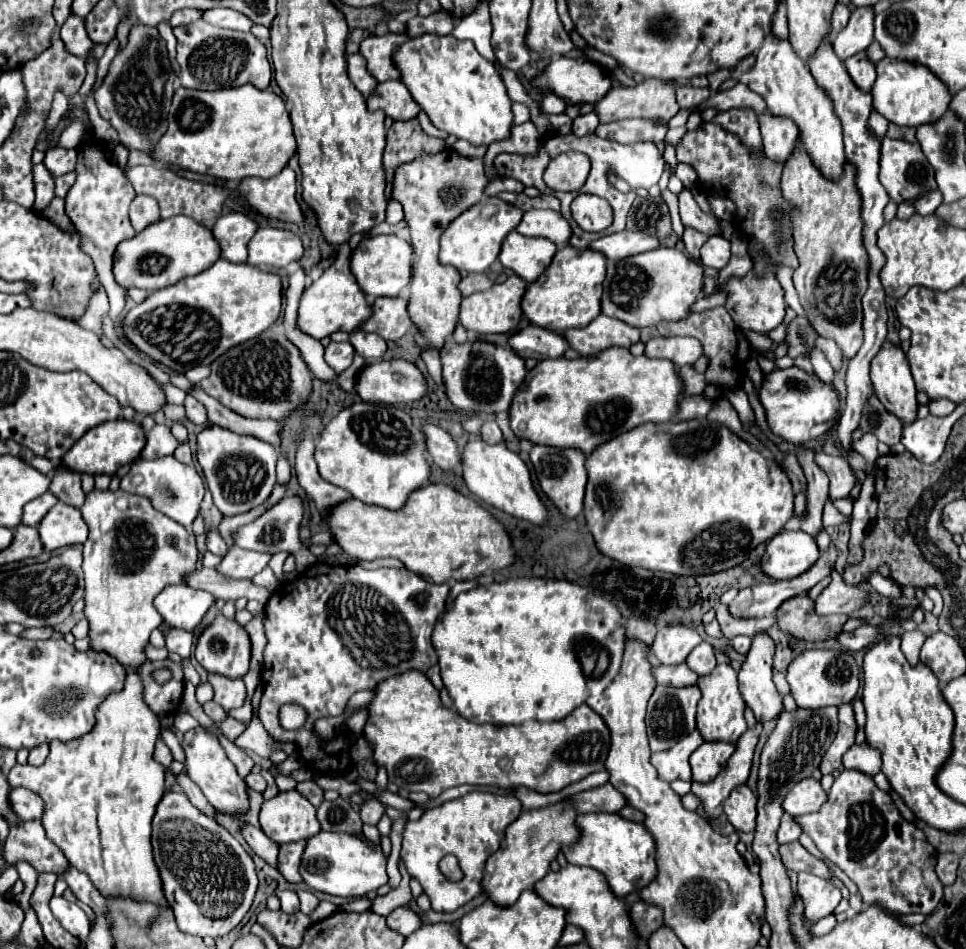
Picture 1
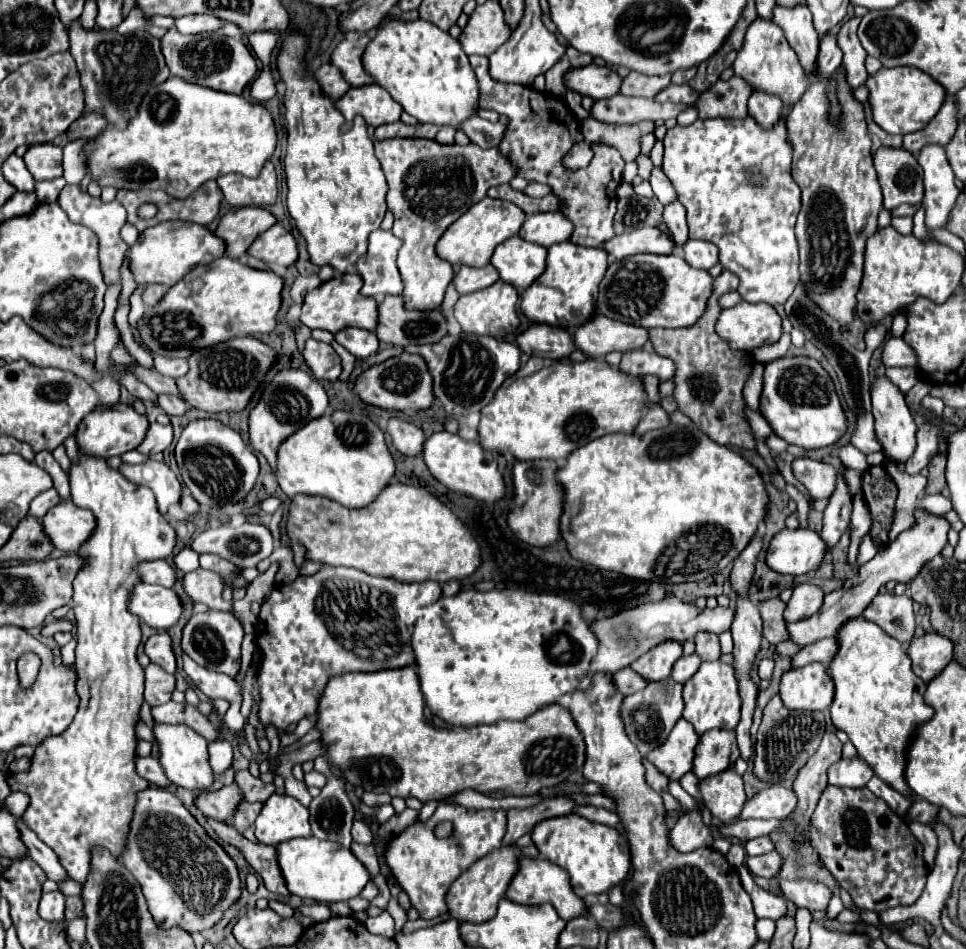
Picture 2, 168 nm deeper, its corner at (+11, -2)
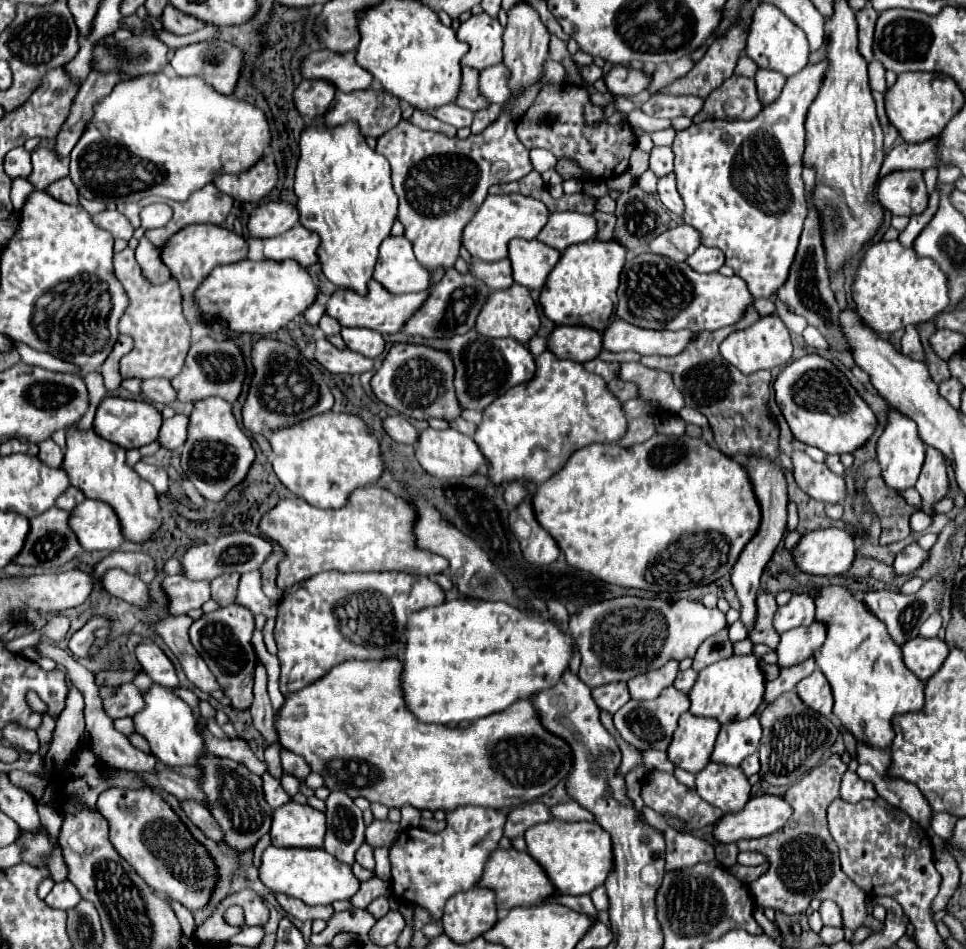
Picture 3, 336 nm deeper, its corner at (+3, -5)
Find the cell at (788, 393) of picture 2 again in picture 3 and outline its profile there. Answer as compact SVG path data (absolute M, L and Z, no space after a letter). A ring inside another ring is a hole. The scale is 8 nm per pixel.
M805 355L787 363L775 379L777 405L793 433L805 445L813 445L823 453L853 453L875 431L877 419L867 403L855 393L847 377L825 357Z

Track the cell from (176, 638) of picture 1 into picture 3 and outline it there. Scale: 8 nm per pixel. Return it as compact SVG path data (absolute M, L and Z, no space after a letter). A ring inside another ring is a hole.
M155 643L139 645L135 653L137 653L137 659L139 659L143 671L145 671L157 685L163 685L163 687L167 687L167 689L175 689L175 687L179 685L177 673L175 673L175 667L173 667L171 659L169 659Z

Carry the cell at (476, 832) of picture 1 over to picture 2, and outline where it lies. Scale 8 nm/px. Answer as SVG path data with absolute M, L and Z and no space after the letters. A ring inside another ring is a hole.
M441 802L435 814L427 822L415 822L403 832L399 832L387 844L387 864L397 880L397 884L407 892L411 904L417 908L419 916L425 920L447 914L445 894L447 888L459 878L471 864L479 858L491 854L493 850L503 846L507 818L503 810L473 810L449 802ZM449 820L453 824L453 834L447 838L435 838L433 828L435 822Z

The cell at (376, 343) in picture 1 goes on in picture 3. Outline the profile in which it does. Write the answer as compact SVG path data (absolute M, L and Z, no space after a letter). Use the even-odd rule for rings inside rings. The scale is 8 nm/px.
M343 329L341 337L343 337L343 341L347 343L347 347L351 351L357 351L357 353L361 353L365 357L371 357L371 359L377 359L385 349L385 341L383 341L379 331Z

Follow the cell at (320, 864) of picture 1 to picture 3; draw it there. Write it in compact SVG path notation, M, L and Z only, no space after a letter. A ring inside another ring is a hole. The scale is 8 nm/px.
M269 845L261 855L259 867L261 881L279 893L301 899L307 905L327 905L341 899L351 899L359 891L359 879L353 875L351 865L341 863L329 855L323 847L301 849L301 847L273 847Z

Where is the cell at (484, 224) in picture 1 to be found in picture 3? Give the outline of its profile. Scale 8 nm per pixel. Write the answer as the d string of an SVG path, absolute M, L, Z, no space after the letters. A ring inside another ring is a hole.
M489 195L483 207L473 215L473 219L463 229L463 247L471 253L473 259L481 261L499 261L507 257L507 243L515 237L535 239L537 233L547 223L547 207L531 197L523 195Z

